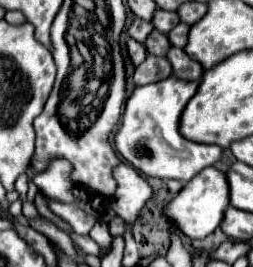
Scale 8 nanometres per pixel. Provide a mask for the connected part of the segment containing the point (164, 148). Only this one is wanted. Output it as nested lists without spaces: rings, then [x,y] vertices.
[[[168,77],[164,81],[136,87],[132,91],[122,113],[120,127],[114,133],[114,149],[126,159],[126,163],[130,163],[136,171],[144,173],[146,177],[190,181],[204,167],[210,167],[214,161],[220,159],[220,147],[200,145],[184,139],[178,133],[182,109],[192,99],[196,89],[198,81],[180,81],[176,77]]]

